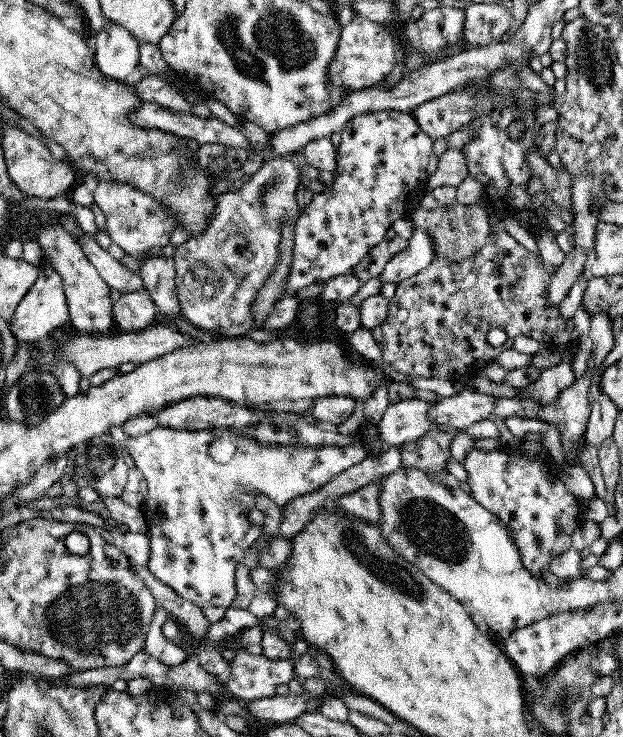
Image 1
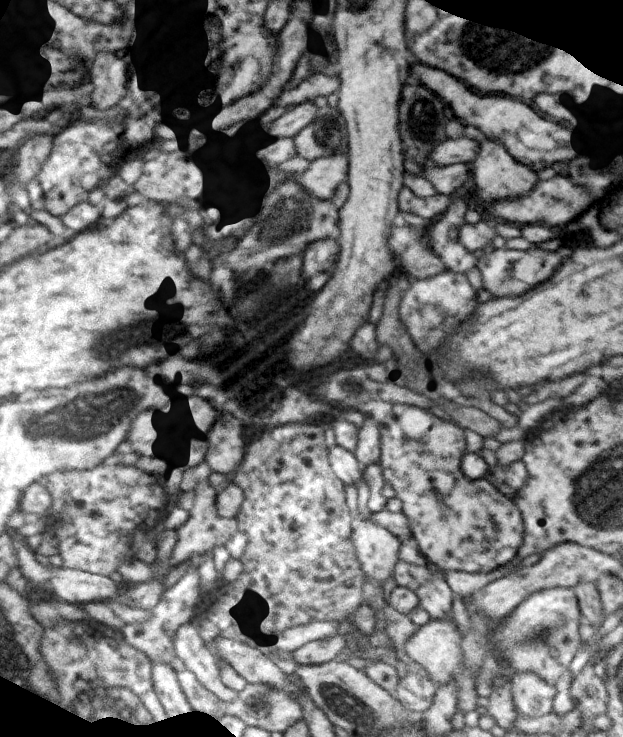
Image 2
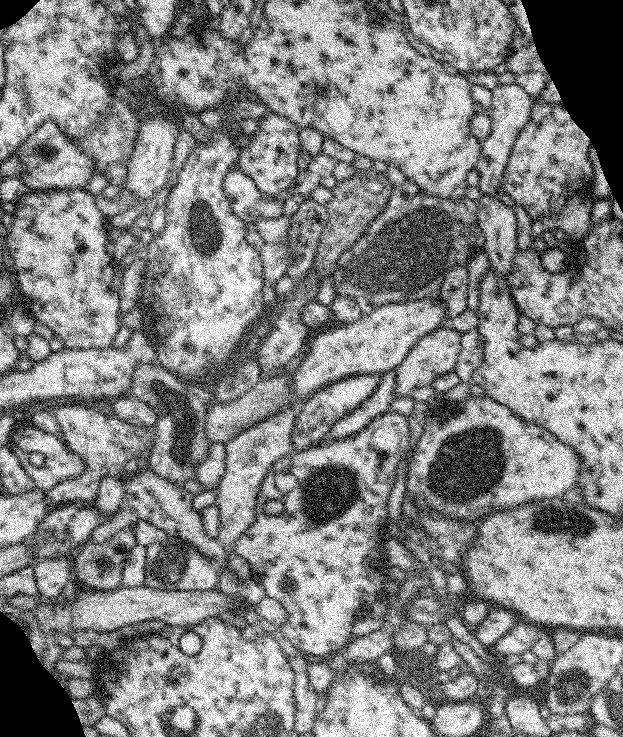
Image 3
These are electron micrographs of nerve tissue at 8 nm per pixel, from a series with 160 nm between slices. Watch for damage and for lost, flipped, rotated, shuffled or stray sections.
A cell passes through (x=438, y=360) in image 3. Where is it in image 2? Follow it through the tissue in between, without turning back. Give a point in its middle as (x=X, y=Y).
(x=202, y=530)

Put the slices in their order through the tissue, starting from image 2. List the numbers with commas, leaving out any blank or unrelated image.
2, 1, 3

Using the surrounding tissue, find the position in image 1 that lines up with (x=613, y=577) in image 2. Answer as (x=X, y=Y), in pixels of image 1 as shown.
(x=360, y=5)

